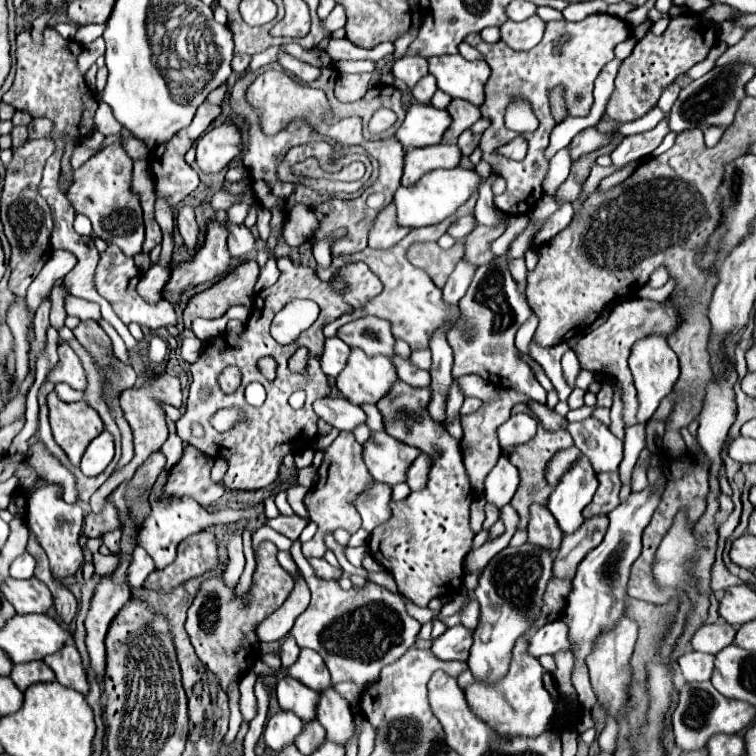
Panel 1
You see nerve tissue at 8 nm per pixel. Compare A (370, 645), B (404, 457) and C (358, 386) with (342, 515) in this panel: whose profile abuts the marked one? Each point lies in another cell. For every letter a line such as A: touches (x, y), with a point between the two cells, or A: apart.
A: touches (302, 552)
B: touches (365, 464)
C: apart

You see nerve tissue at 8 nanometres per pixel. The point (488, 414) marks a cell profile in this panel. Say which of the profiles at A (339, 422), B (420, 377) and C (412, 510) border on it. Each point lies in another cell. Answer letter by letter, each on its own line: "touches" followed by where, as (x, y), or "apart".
A: apart
B: apart
C: touches (465, 468)

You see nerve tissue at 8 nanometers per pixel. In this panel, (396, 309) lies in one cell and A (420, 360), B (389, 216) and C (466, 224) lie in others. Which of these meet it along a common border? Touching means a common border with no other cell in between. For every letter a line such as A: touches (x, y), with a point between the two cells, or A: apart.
A: touches (419, 348)
B: touches (392, 245)
C: touches (458, 219)

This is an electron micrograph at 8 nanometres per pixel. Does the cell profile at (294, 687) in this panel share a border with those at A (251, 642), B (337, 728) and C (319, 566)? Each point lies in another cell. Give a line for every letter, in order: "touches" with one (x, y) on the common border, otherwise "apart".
A: apart
B: touches (316, 706)
C: apart

